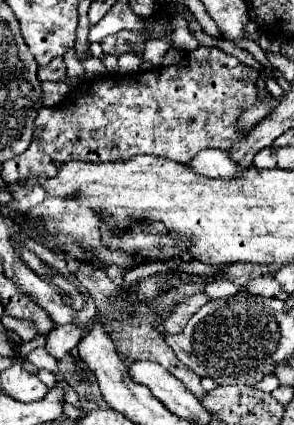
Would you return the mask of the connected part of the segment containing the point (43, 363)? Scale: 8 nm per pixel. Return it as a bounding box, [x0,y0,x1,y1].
[26,347,59,375]

